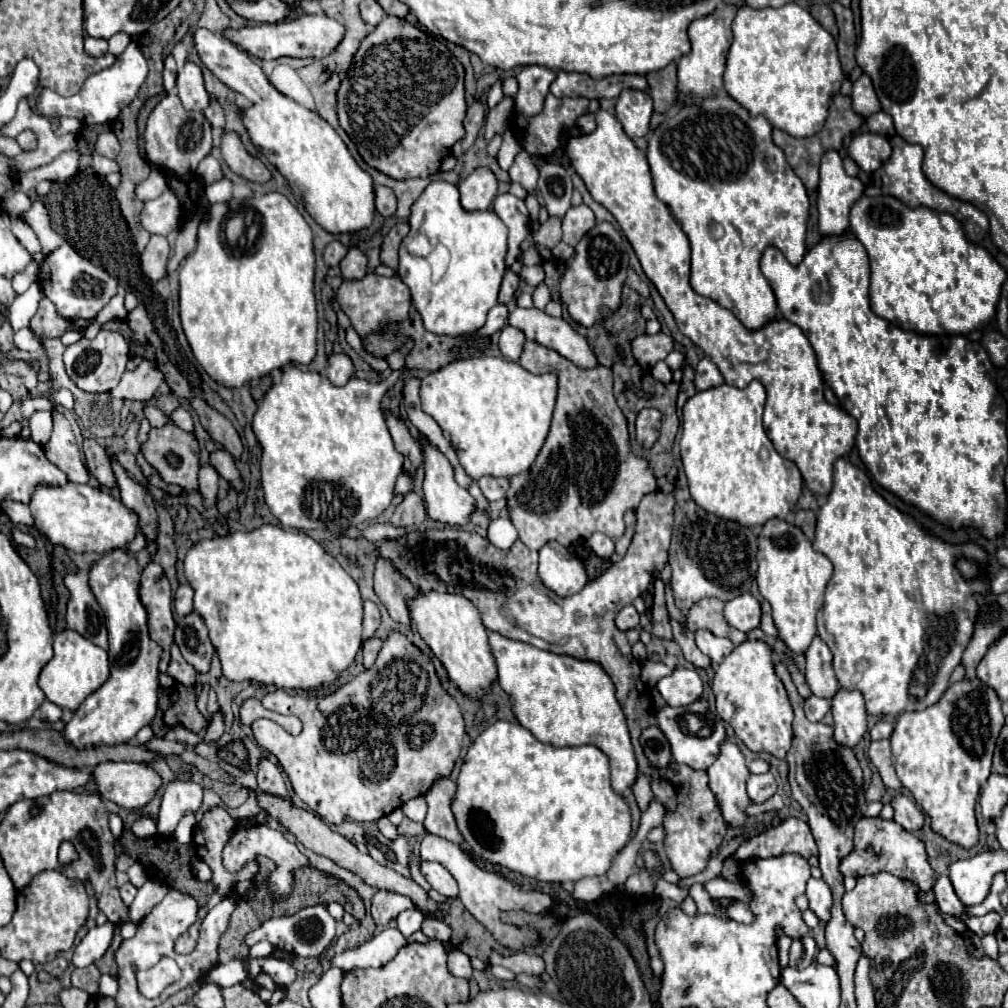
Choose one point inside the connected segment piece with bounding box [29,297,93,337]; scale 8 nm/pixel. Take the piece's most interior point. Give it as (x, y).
(46, 323)

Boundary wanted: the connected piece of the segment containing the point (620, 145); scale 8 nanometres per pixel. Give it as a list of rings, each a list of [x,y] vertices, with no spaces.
[[[607,111],[596,113],[596,124],[593,133],[583,133],[567,141],[565,153],[573,169],[585,181],[591,197],[617,219],[635,249],[645,275],[673,313],[679,331],[711,357],[719,371],[723,371],[725,383],[743,389],[757,379],[765,385],[767,403],[763,425],[767,437],[781,457],[799,467],[805,485],[813,493],[827,495],[833,481],[833,463],[851,451],[857,435],[857,421],[847,415],[847,411],[825,401],[825,377],[817,365],[809,339],[787,319],[773,319],[761,329],[747,329],[729,309],[693,291],[689,283],[689,239],[667,205],[655,195],[645,153],[635,147],[623,127],[619,127],[617,117]]]

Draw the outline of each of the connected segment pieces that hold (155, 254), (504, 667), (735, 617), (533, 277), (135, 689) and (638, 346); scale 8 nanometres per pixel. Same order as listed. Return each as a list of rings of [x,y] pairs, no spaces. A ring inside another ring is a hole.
[[[151,235],[149,245],[141,255],[141,269],[151,281],[159,281],[167,275],[169,241],[163,235]]]
[[[489,631],[489,647],[497,665],[497,681],[511,695],[513,713],[525,729],[555,747],[583,743],[599,747],[609,759],[611,787],[623,793],[625,787],[633,785],[639,771],[625,715],[615,697],[615,685],[599,663],[543,651],[495,631]]]
[[[743,593],[725,603],[725,619],[739,631],[751,631],[761,623],[761,603],[751,593]]]
[[[523,265],[521,267],[521,273],[519,273],[519,277],[527,283],[527,285],[531,285],[531,287],[537,287],[541,281],[543,281],[543,269],[539,267],[539,265],[533,265],[533,267],[527,267],[527,265]]]
[[[125,549],[107,551],[89,571],[89,587],[107,619],[111,677],[83,701],[63,729],[65,739],[77,749],[117,745],[133,739],[135,733],[143,725],[149,725],[149,721],[155,717],[159,691],[161,645],[149,635],[147,609],[139,599],[141,567],[137,559]]]
[[[641,335],[633,341],[633,355],[643,369],[651,369],[657,361],[663,361],[673,351],[671,335]]]

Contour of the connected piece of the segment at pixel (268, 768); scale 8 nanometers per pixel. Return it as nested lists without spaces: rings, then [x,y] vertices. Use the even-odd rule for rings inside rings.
[[[261,757],[259,759],[259,769],[257,769],[257,783],[259,783],[259,789],[261,791],[267,791],[271,795],[279,795],[283,799],[289,797],[289,791],[283,783],[283,777],[281,777],[281,771],[275,763],[271,763],[267,757]]]

